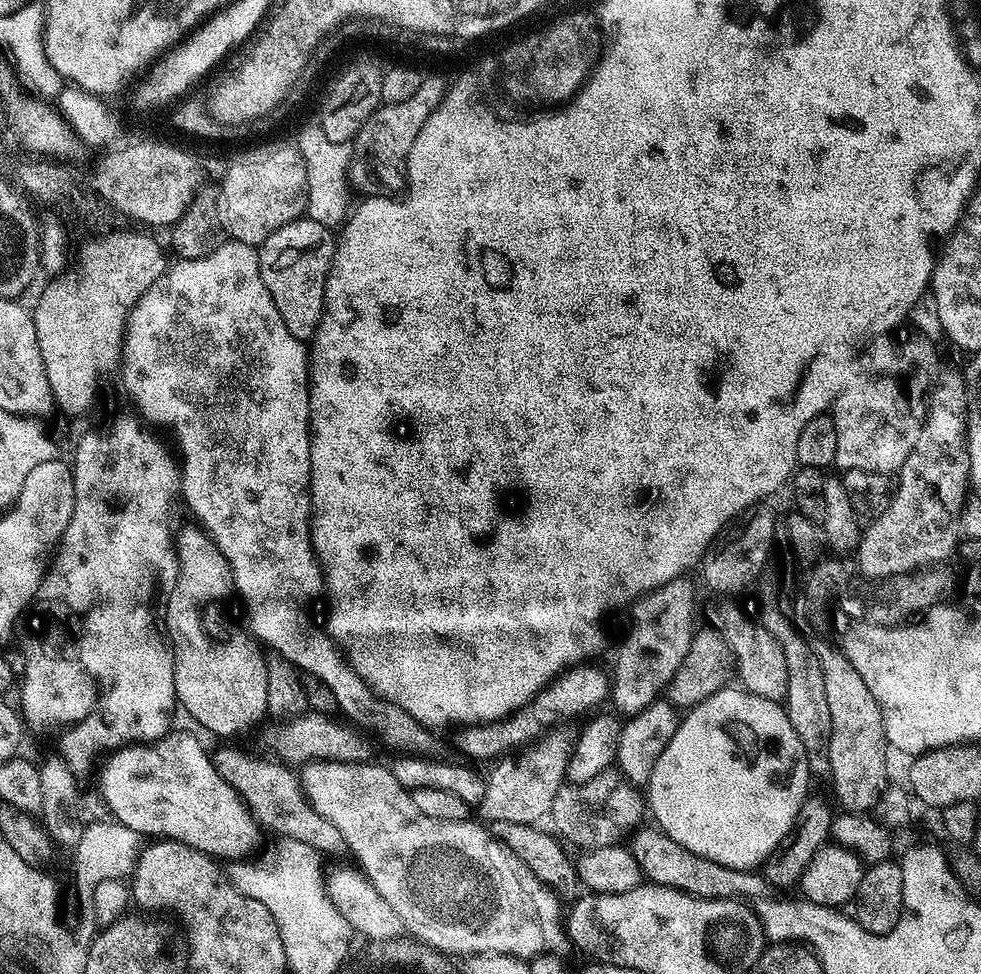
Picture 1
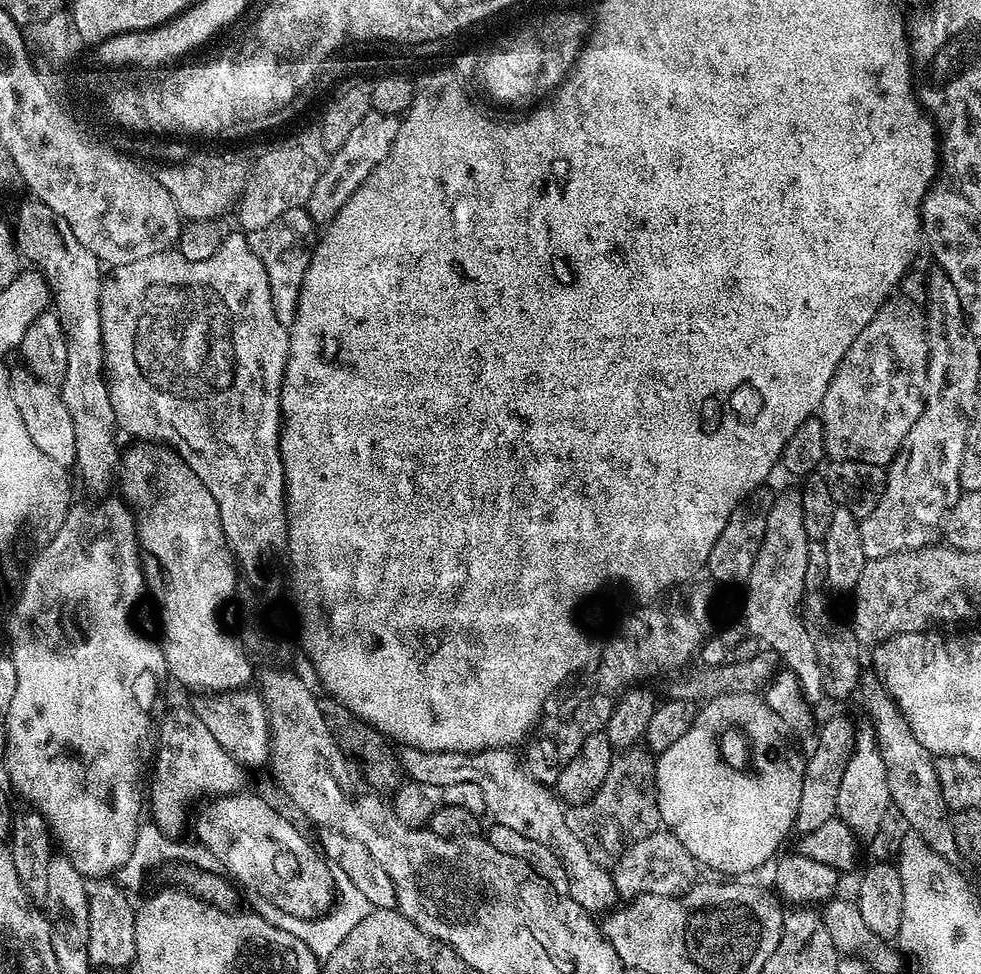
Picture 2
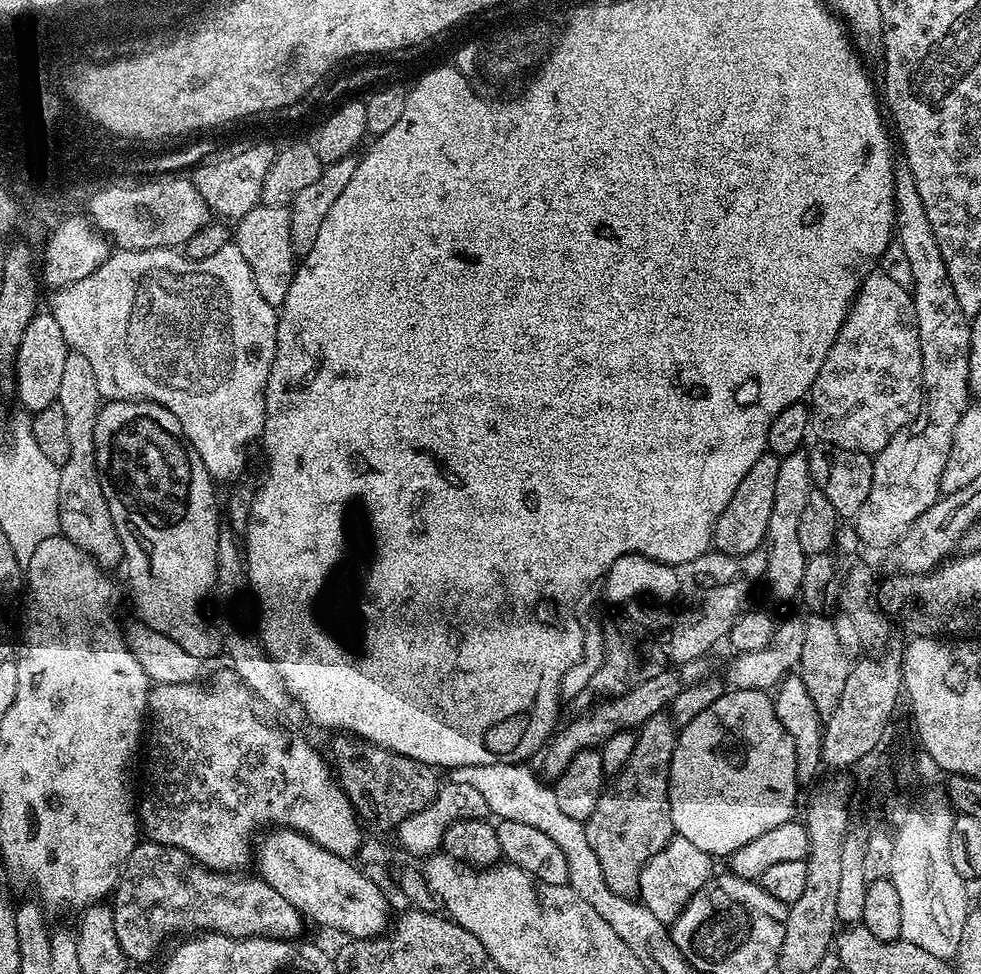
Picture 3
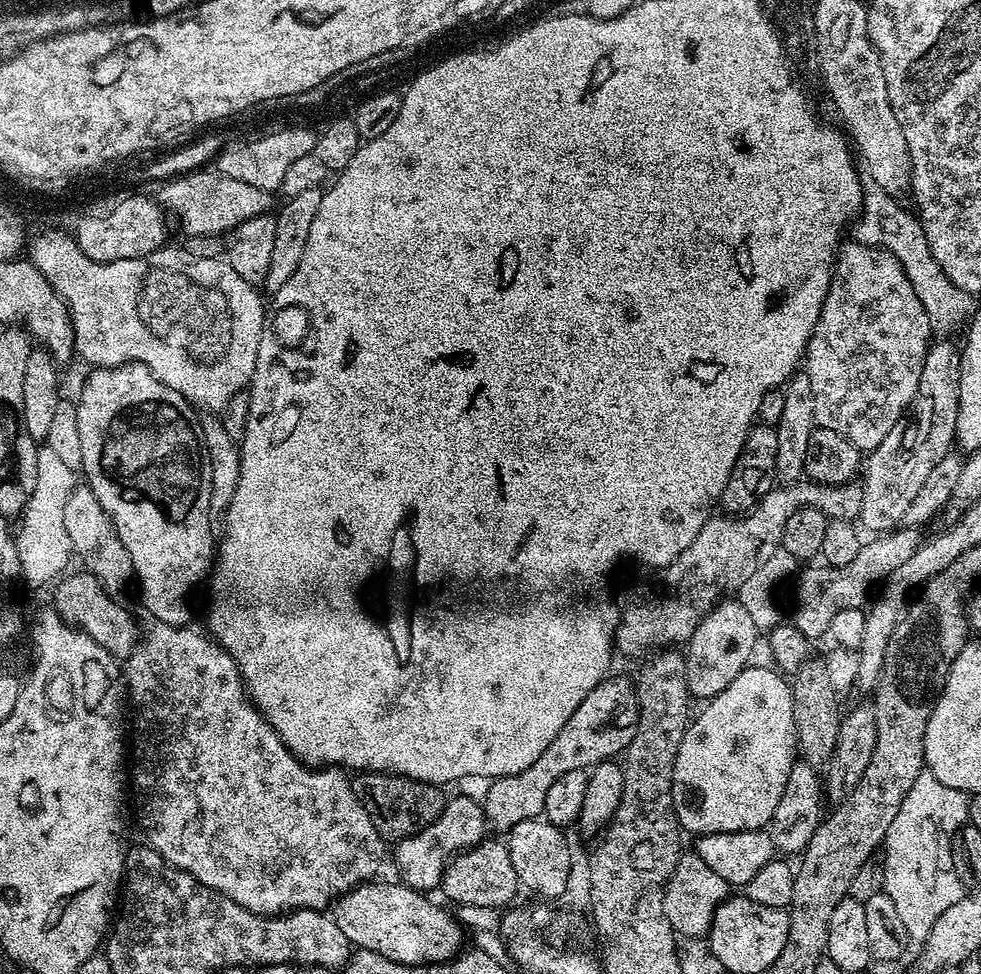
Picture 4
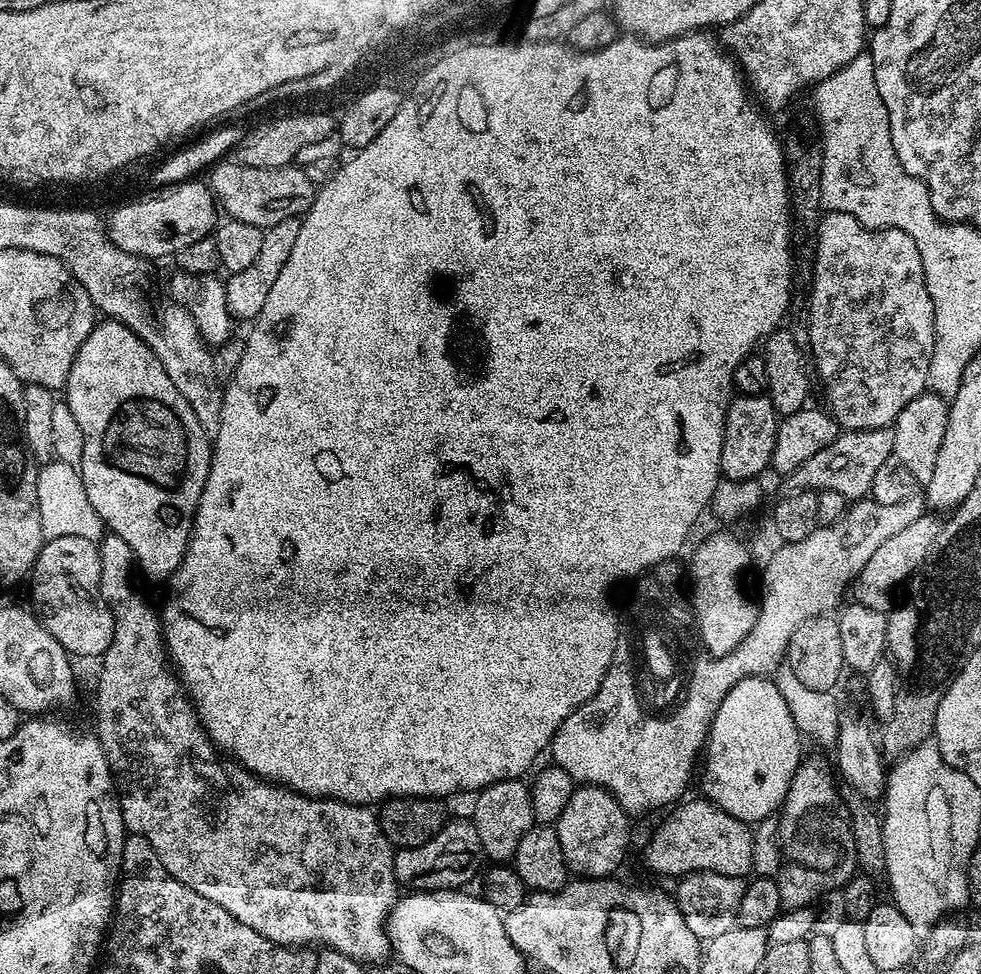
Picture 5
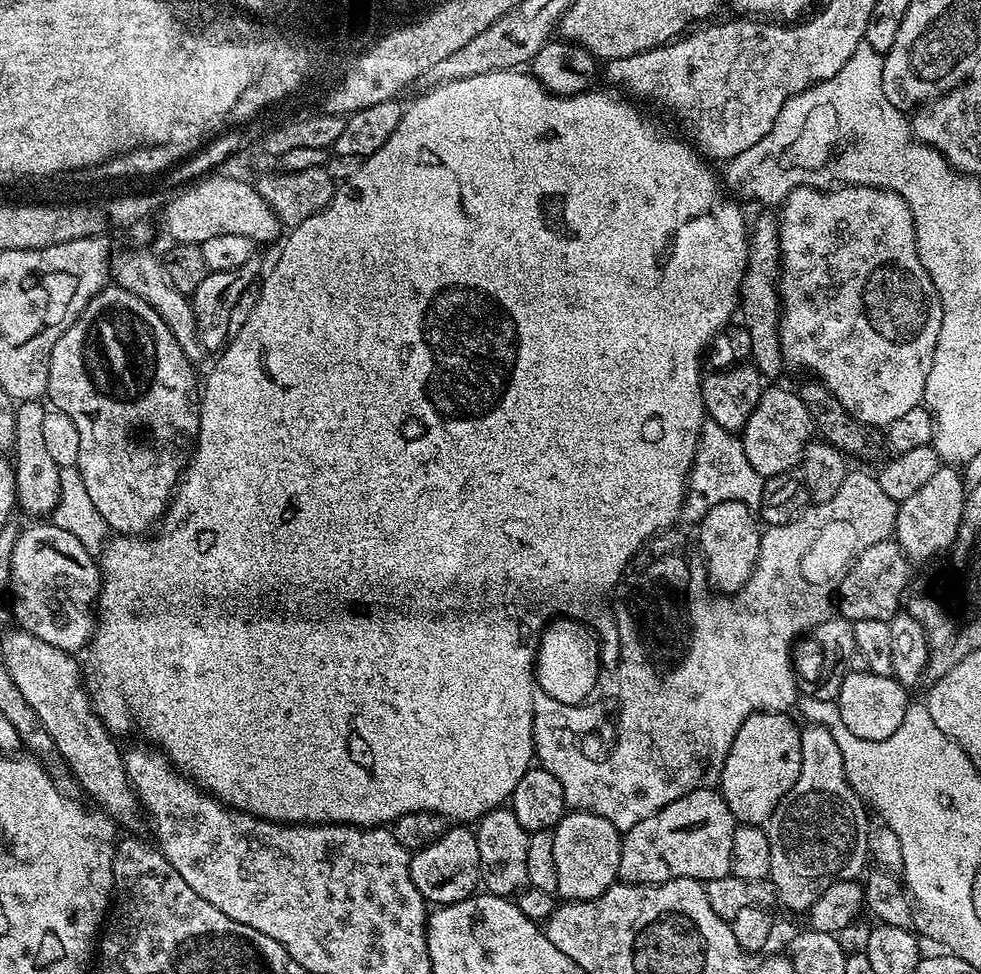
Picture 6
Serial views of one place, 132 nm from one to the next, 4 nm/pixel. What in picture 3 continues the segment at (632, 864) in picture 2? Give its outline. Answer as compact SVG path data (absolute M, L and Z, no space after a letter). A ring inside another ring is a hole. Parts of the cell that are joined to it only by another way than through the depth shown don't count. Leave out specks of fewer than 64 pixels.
M673 835L670 843L654 858L650 858L640 871L640 890L638 893L639 903L645 904L658 918L658 922L671 926L682 914L684 907L706 886L706 882L714 875L713 857L706 854L706 850L698 850L698 846L686 842L686 838Z

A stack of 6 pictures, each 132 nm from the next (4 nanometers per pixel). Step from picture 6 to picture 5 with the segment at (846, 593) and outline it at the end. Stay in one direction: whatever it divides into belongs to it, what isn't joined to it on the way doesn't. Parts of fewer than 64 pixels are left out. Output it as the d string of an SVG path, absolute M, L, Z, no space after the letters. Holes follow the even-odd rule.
M925 514L914 518L906 530L901 530L899 534L894 534L894 538L886 538L874 554L870 554L870 562L862 566L862 570L856 575L854 589L856 588L855 603L862 606L870 606L870 610L878 610L887 613L893 607L892 595L896 591L901 591L902 585L923 565L924 559L932 552L934 542L938 538L942 524L936 521L932 514Z

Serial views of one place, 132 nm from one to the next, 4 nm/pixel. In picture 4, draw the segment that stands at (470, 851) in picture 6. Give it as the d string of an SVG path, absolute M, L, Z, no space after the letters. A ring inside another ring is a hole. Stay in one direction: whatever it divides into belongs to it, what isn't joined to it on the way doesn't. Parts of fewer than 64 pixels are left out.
M456 796L445 803L442 814L426 830L414 834L405 840L395 841L396 868L400 871L399 879L409 888L417 892L427 893L428 888L439 889L440 879L444 877L446 866L456 859L460 853L473 848L485 839L490 825L484 816L484 805L479 799L472 796Z

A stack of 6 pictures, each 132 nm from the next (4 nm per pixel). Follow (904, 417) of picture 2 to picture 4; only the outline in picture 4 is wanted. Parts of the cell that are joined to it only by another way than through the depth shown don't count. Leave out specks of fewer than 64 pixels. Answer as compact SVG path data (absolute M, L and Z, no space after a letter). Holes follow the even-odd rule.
M857 242L847 244L837 251L836 263L832 265L830 290L808 343L806 371L810 390L814 390L817 428L834 430L856 448L871 450L880 445L882 438L886 438L886 434L890 434L895 424L913 407L934 333L926 310L899 259L884 248Z

